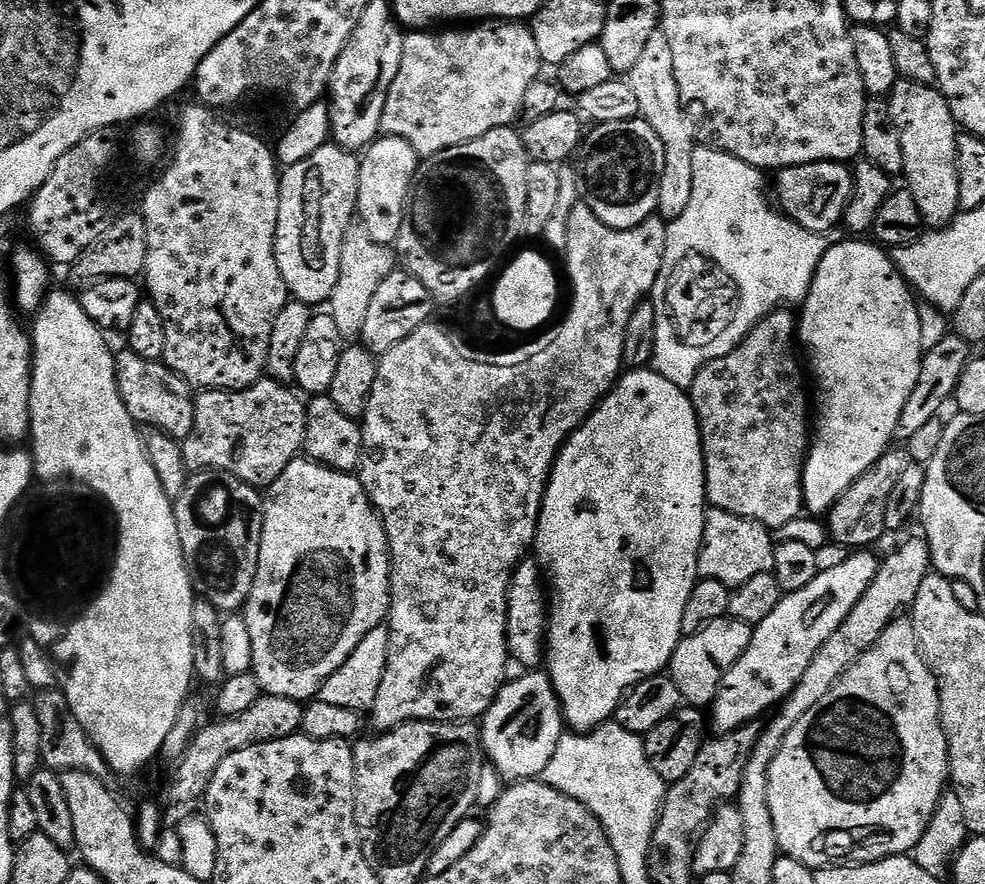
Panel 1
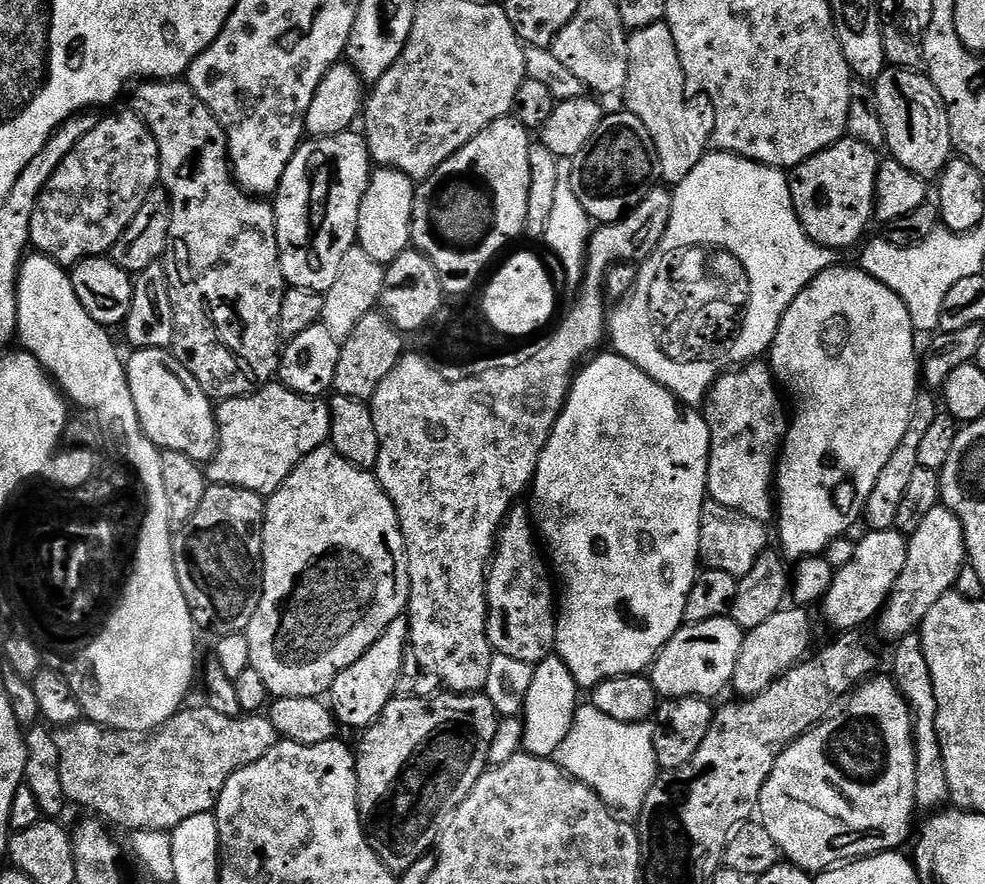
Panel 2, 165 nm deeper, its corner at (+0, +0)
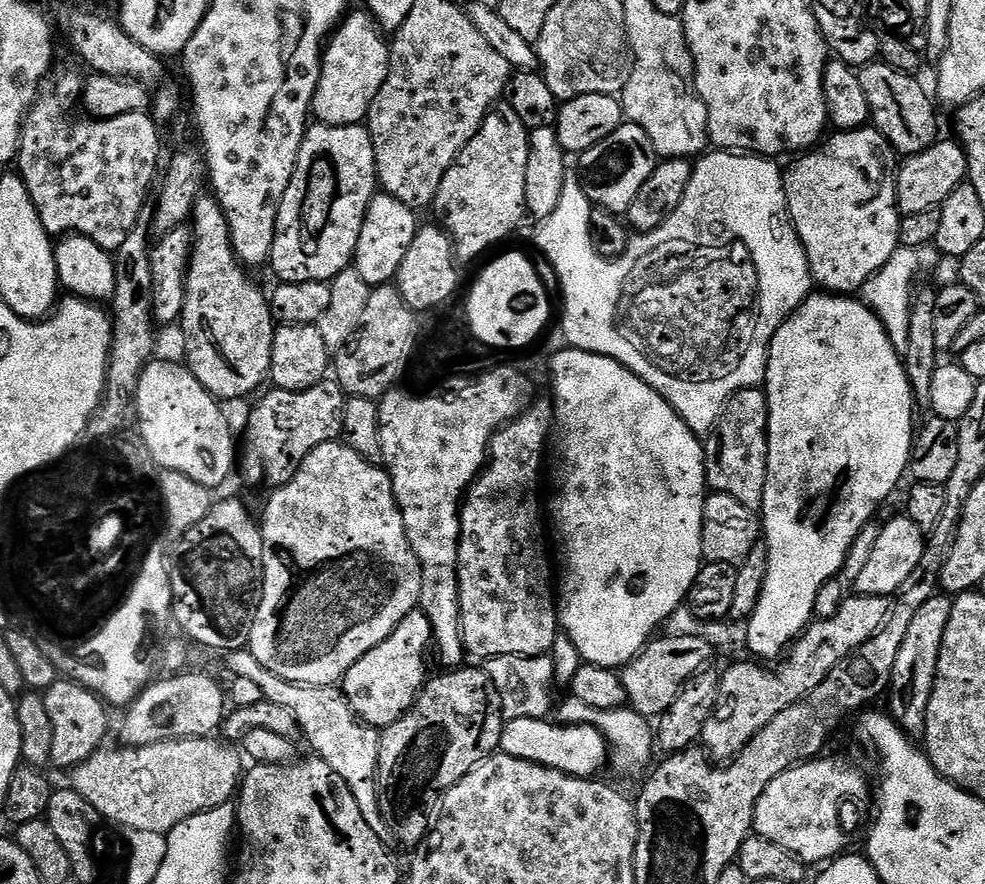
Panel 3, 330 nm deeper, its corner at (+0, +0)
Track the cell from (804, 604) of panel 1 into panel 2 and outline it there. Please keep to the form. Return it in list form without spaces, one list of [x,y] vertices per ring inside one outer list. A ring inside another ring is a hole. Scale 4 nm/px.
[[[899,530],[869,531],[867,535],[864,541],[861,539],[857,543],[852,561],[836,569],[836,581],[822,601],[824,616],[834,627],[840,628],[836,630],[856,630],[867,620],[875,621],[906,566],[908,542],[905,533]]]

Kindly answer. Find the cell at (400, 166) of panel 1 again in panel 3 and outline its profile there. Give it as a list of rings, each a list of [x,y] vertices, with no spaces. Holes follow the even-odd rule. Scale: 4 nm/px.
[[[387,194],[373,196],[364,215],[354,257],[356,272],[362,274],[368,284],[379,286],[395,281],[398,266],[402,266],[402,258],[406,258],[406,250],[410,250],[410,242],[414,242],[418,227],[416,216],[417,213],[398,202],[398,198]]]

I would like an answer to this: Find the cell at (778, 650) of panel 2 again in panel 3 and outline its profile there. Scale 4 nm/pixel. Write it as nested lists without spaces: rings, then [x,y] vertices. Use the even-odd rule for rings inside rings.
[[[845,595],[833,616],[813,619],[775,667],[748,659],[723,669],[720,672],[720,689],[718,702],[714,702],[714,714],[700,735],[709,757],[716,762],[736,759],[736,755],[775,716],[786,710],[786,706],[794,706],[806,698],[810,690],[822,686],[830,670],[834,670],[834,666],[838,666],[846,654],[858,650],[862,642],[874,638],[874,634],[878,634],[880,627],[887,622],[889,611],[889,601],[883,596]],[[772,668],[776,668],[776,672]]]

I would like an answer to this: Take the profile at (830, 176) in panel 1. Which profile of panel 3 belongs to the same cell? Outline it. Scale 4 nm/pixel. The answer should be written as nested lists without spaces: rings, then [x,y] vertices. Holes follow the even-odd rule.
[[[865,126],[863,128],[855,128],[849,132],[836,130],[831,133],[827,139],[819,146],[805,151],[803,155],[793,162],[784,172],[784,189],[786,190],[786,202],[788,203],[788,213],[792,219],[792,224],[796,227],[798,238],[802,242],[802,246],[808,255],[808,265],[812,271],[813,281],[817,285],[820,284],[825,293],[828,294],[856,294],[863,288],[864,283],[868,281],[878,270],[882,270],[882,266],[886,266],[886,262],[890,262],[890,258],[896,253],[897,248],[901,247],[900,243],[900,222],[902,213],[896,207],[896,170],[898,167],[898,153],[892,147],[892,143],[882,135],[874,126]]]

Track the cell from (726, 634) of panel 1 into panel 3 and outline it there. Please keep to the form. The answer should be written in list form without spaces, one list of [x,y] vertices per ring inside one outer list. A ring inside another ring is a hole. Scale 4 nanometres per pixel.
[[[664,634],[653,639],[631,664],[624,665],[622,669],[628,704],[638,714],[659,718],[672,705],[676,693],[684,687],[685,682],[707,665],[704,663],[711,658],[712,652],[714,653],[713,645],[703,636]]]

